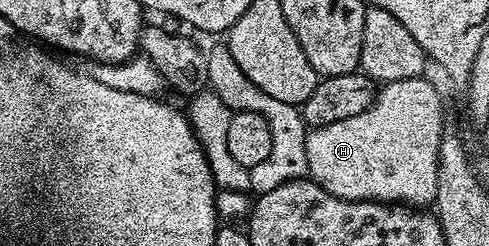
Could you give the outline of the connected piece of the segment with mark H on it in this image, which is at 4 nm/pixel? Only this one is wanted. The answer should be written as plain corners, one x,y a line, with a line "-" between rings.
426,77
392,81
385,84
374,104
364,113
335,124
324,124
306,132
309,178
322,186
332,197
348,201
372,201
426,209
438,193
438,158
442,128
442,95

